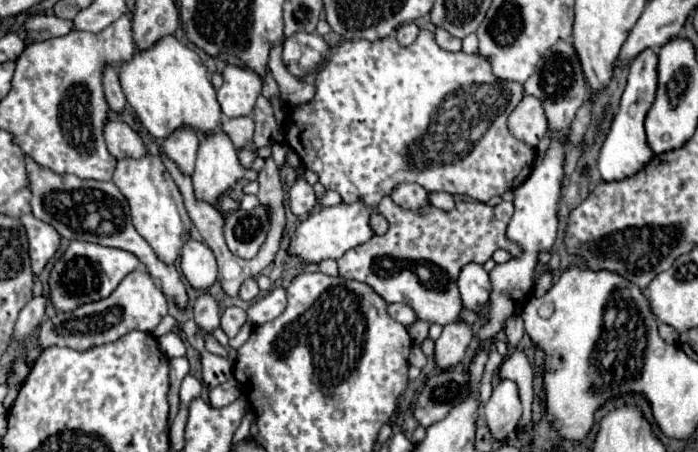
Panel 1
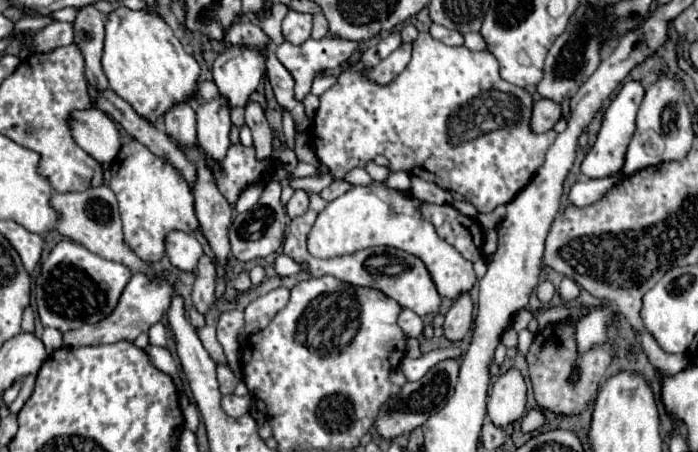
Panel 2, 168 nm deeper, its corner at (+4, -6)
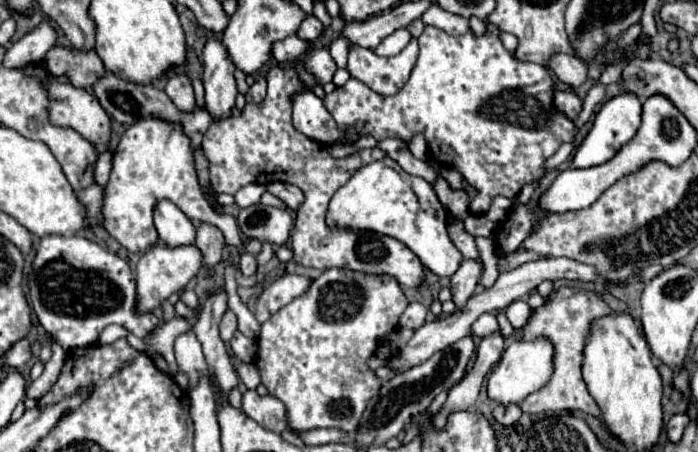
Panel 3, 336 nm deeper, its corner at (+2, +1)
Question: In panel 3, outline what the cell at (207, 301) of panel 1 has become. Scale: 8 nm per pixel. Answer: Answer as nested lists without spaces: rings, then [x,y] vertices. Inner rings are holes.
[[[203,222],[203,224],[197,228],[195,244],[199,246],[199,250],[203,250],[205,266],[213,268],[213,266],[221,260],[223,246],[225,246],[225,238],[223,238],[223,234],[221,234],[221,230],[219,230],[217,226]]]

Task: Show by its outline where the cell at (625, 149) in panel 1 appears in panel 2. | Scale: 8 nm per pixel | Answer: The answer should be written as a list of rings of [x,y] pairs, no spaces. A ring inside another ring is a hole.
[[[633,79],[621,87],[621,91],[617,93],[617,97],[613,99],[613,103],[607,107],[607,111],[603,115],[603,123],[601,123],[595,145],[591,147],[591,151],[587,153],[587,157],[581,163],[583,175],[587,175],[591,179],[605,179],[605,177],[613,177],[613,175],[623,171],[627,145],[635,133],[635,115],[637,115],[641,101],[643,101],[643,95],[645,95],[645,87],[641,85],[641,81]]]

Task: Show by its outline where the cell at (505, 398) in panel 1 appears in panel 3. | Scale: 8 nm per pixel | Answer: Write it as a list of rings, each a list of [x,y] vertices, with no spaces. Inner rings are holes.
[[[539,336],[535,340],[517,340],[509,348],[505,348],[501,360],[495,364],[491,376],[489,376],[489,398],[495,402],[511,404],[521,402],[531,392],[537,392],[543,388],[553,374],[553,344],[549,338]]]

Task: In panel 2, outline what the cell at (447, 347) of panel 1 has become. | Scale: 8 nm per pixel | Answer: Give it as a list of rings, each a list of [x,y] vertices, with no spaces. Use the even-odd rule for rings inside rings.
[[[469,293],[461,295],[457,301],[453,301],[453,307],[445,313],[445,323],[443,323],[443,335],[445,339],[449,339],[451,343],[461,341],[467,331],[471,329],[473,323],[473,303]]]

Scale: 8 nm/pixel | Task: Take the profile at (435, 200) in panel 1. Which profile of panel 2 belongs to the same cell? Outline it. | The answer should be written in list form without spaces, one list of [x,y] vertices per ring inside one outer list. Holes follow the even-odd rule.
[[[413,177],[411,179],[411,191],[413,191],[413,197],[423,201],[423,203],[435,203],[435,205],[447,205],[453,201],[451,193],[429,183],[429,181],[421,181],[419,177]]]

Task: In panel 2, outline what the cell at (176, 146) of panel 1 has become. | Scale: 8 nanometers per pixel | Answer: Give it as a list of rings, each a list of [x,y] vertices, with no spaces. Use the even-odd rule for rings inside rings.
[[[179,103],[163,117],[165,133],[181,147],[195,147],[195,109],[189,103]]]

